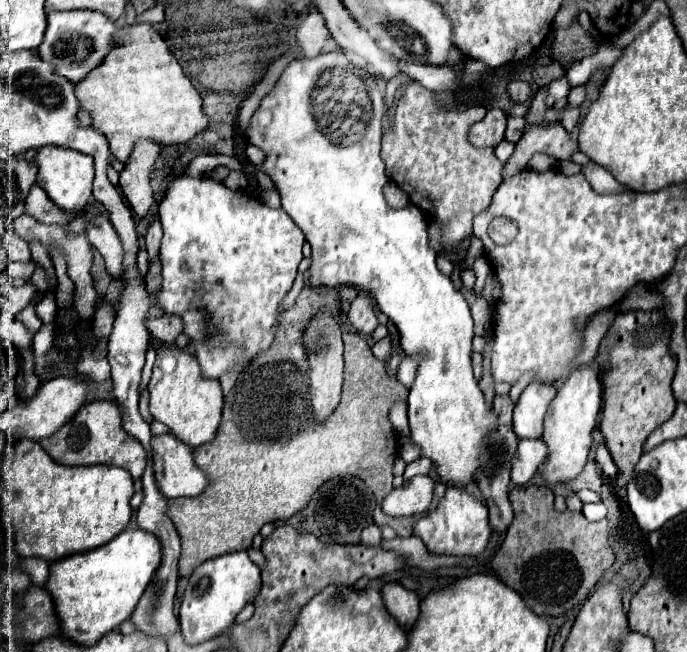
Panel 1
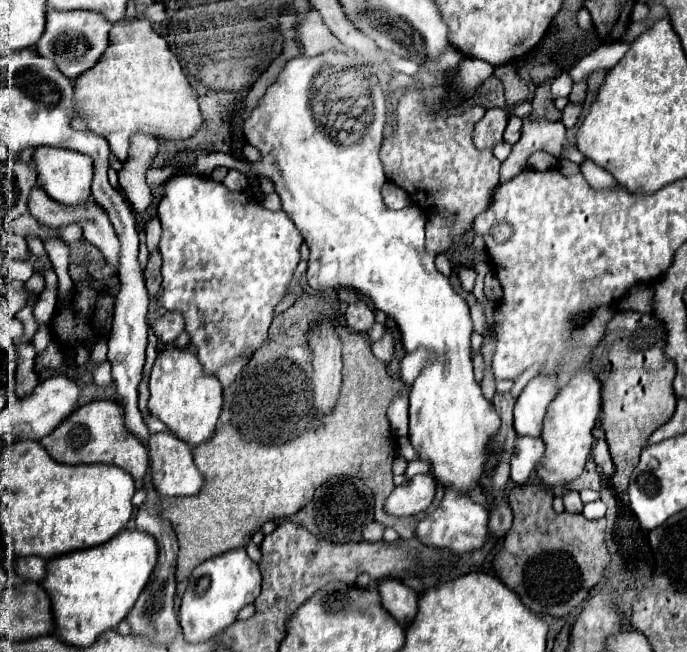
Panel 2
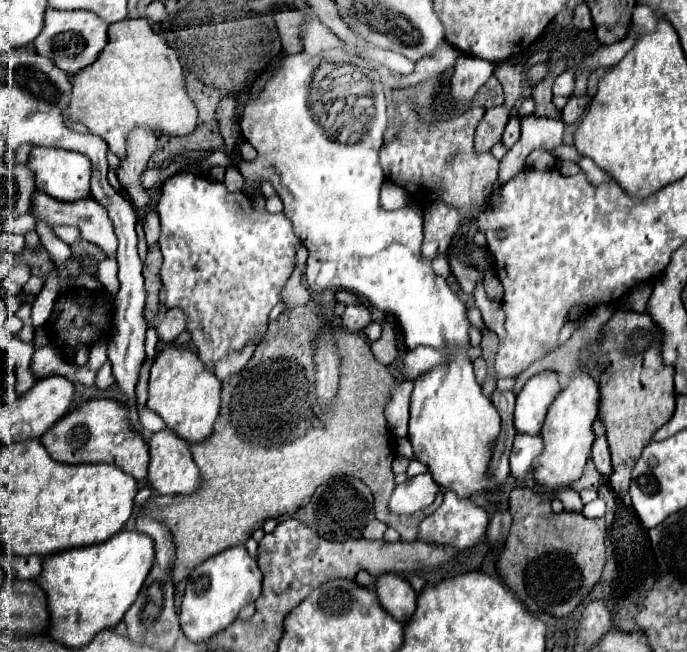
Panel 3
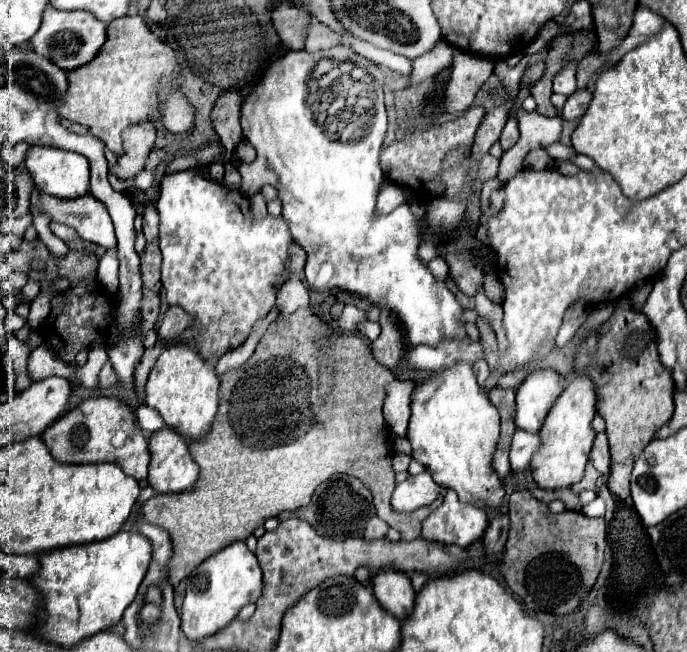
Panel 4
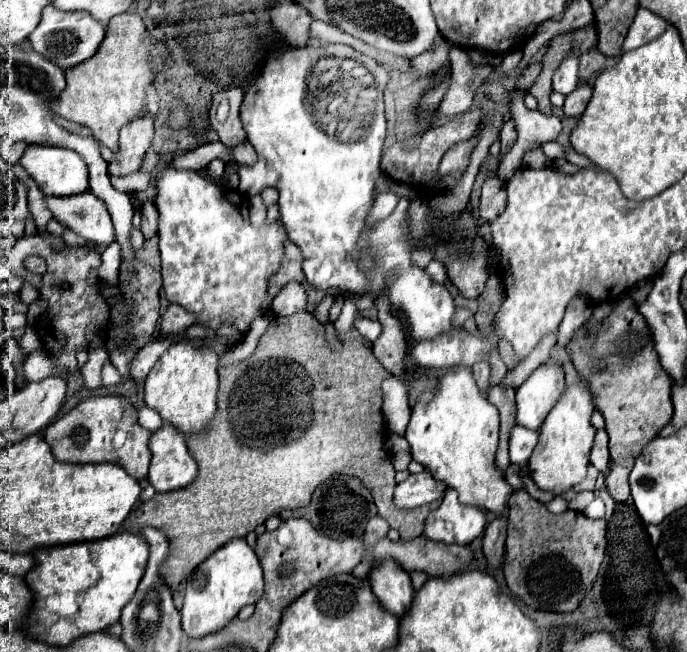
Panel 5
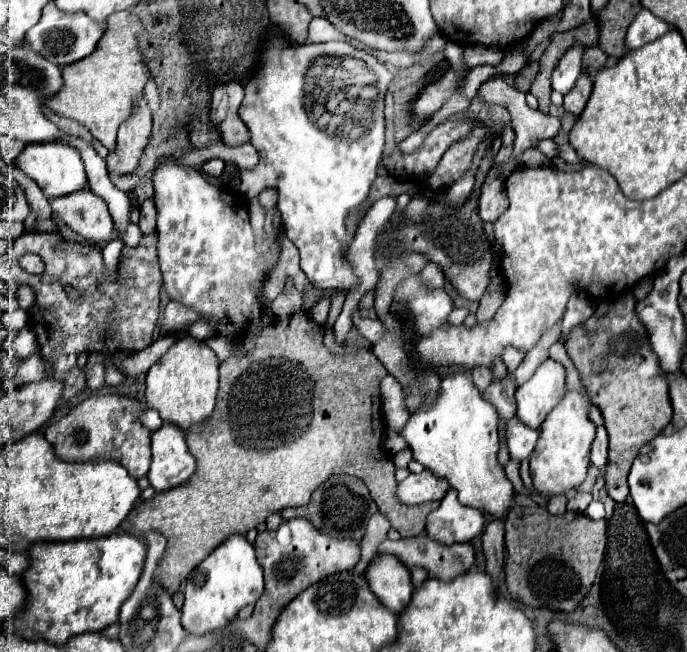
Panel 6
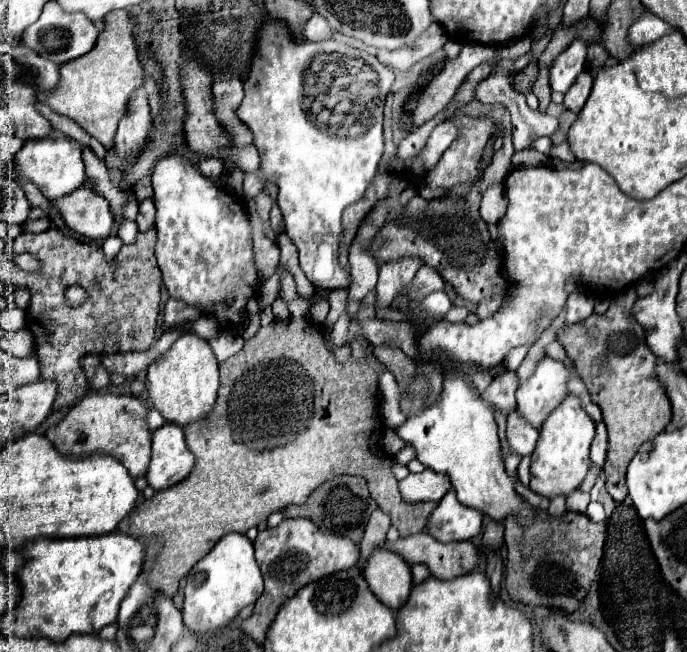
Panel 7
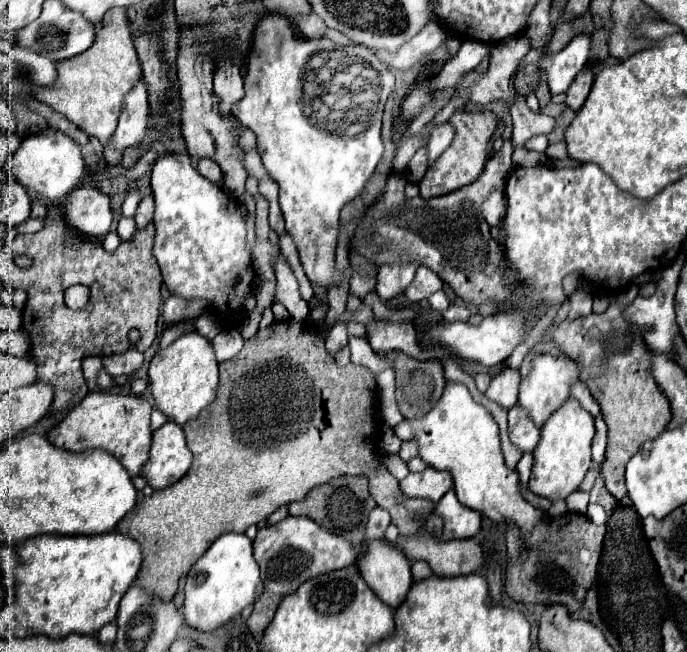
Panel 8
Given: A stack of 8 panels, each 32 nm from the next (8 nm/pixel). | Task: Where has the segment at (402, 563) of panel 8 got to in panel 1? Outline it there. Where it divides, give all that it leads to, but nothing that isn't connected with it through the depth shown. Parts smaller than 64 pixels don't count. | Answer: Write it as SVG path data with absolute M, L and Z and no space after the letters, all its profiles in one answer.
M386 584L382 588L382 598L388 612L404 630L410 630L416 624L420 616L420 600L414 592L402 588L400 584Z

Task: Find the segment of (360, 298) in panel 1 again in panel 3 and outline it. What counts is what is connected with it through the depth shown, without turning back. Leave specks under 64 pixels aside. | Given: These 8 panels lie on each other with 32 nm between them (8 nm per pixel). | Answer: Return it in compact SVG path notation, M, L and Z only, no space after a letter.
M364 304L346 306L346 312L342 314L342 326L348 332L362 332L370 322L372 322L370 308L364 306Z

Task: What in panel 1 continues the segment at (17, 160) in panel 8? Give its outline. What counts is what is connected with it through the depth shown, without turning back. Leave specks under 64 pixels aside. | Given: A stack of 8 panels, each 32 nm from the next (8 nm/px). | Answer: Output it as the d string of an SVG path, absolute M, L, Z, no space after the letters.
M44 146L36 154L38 164L38 184L50 196L50 200L62 208L64 212L80 212L86 208L92 198L92 182L94 182L94 160L88 154L60 148L60 146Z

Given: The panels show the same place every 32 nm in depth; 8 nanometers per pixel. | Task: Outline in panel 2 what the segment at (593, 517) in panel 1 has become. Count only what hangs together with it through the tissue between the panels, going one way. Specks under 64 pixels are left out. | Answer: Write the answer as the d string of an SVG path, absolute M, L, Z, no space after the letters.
M598 500L598 502L590 502L590 504L584 504L582 514L584 514L588 520L600 520L600 518L604 518L604 514L606 514L606 504L604 504L602 500Z

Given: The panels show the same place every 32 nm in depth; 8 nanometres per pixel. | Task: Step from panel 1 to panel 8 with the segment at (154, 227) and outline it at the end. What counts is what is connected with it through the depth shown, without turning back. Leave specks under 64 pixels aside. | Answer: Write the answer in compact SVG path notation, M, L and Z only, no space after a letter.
M146 196L140 200L140 206L138 206L134 220L136 220L138 228L146 228L152 222L152 218L154 218L154 198Z

